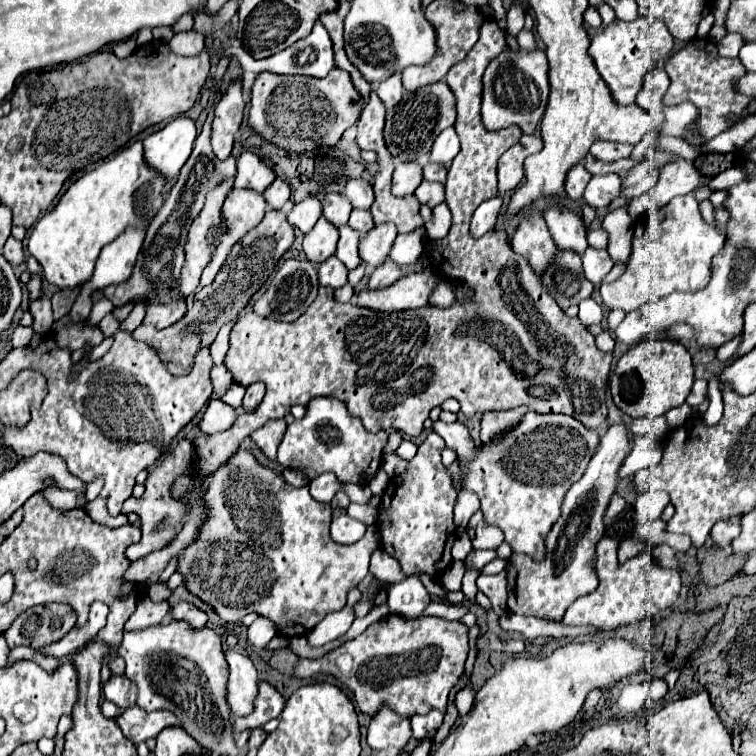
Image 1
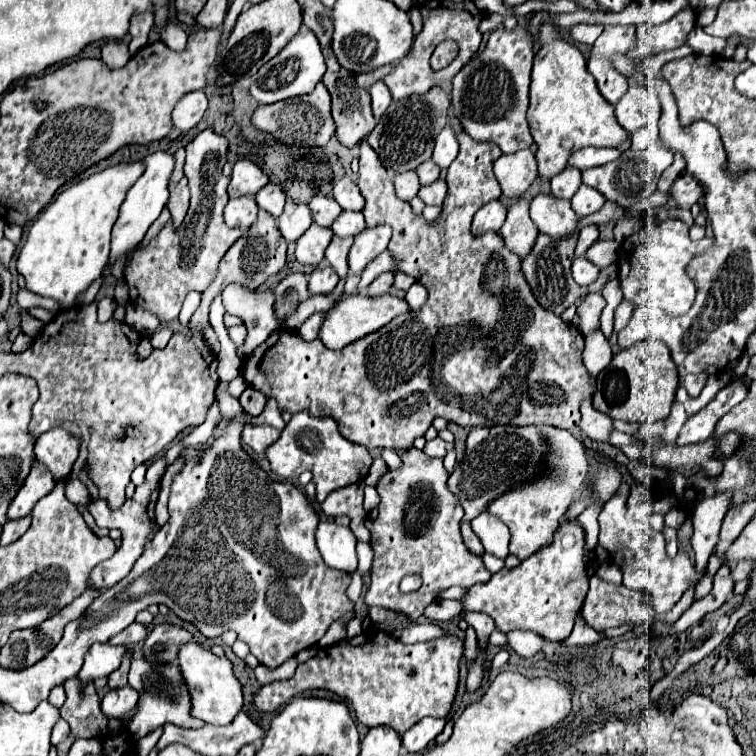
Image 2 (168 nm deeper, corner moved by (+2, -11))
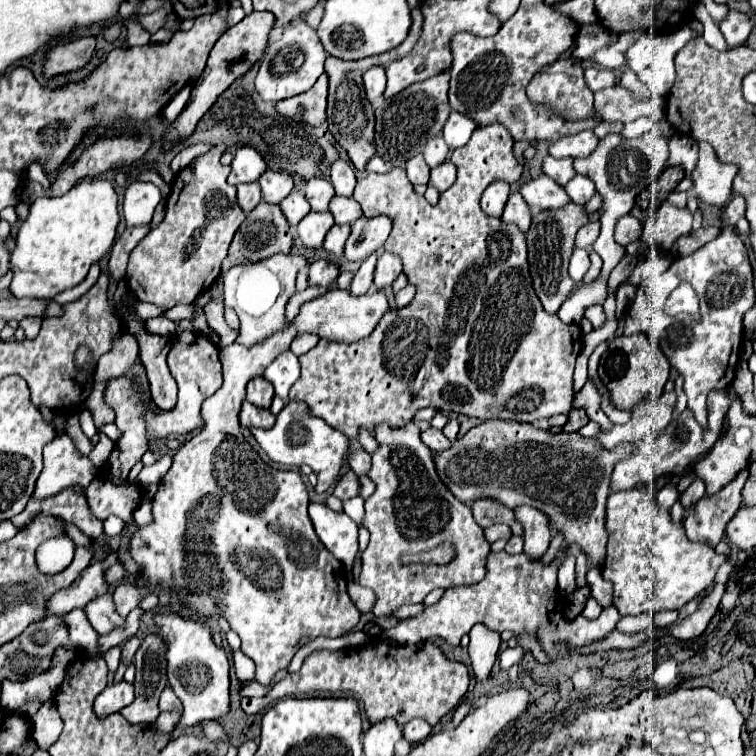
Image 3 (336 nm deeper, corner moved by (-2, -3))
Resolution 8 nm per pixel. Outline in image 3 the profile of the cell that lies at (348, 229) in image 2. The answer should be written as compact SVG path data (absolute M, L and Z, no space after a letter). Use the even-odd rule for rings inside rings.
M335 195L329 203L329 211L335 217L335 223L353 223L355 219L363 217L363 211L359 207L359 203L355 203L355 199L351 197L339 197Z

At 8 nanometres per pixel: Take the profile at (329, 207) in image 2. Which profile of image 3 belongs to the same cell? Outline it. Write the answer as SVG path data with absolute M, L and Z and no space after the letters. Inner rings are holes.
M313 177L307 181L305 187L305 197L311 205L311 211L327 211L331 197L335 195L331 183L323 177Z

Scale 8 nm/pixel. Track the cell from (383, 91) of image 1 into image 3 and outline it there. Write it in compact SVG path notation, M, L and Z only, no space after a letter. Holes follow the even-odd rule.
M371 67L363 73L363 85L369 101L375 101L383 97L383 87L385 87L385 69L383 67Z

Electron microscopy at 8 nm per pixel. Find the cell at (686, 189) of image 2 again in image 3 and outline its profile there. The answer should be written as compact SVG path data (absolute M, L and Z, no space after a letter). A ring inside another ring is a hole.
M699 141L699 163L691 179L701 201L717 207L727 205L727 201L731 199L731 185L735 175L735 165L721 163L709 145L705 141Z

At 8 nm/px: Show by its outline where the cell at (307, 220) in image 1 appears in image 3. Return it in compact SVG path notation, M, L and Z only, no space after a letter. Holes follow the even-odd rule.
M291 191L279 205L281 205L293 231L297 229L297 223L311 211L311 207L309 207L309 203L301 191Z

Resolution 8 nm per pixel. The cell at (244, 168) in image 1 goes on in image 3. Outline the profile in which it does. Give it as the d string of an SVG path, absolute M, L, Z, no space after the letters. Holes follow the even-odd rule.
M249 145L239 147L231 161L231 173L229 173L229 185L241 185L251 183L261 177L261 173L267 169L263 157Z

